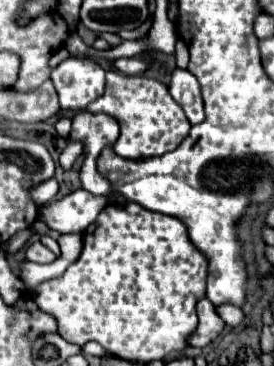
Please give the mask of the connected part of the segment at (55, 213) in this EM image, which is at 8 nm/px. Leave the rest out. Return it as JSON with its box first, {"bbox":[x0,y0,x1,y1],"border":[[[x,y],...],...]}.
{"bbox":[40,190,110,234],"border":[[[76,190],[66,194],[62,200],[56,200],[42,208],[40,218],[52,230],[58,230],[62,234],[80,234],[90,226],[90,222],[94,222],[106,204],[110,204],[110,196],[94,196],[88,190]]]}

